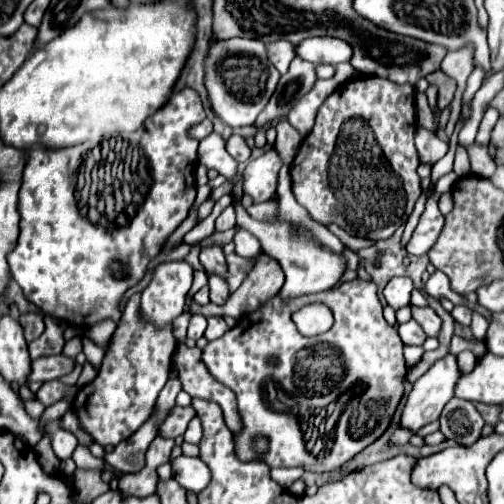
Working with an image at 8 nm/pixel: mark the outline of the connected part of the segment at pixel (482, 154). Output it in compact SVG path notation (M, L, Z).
M471 145L467 149L471 172L476 175L490 178L495 173L497 166L489 155L488 146Z

